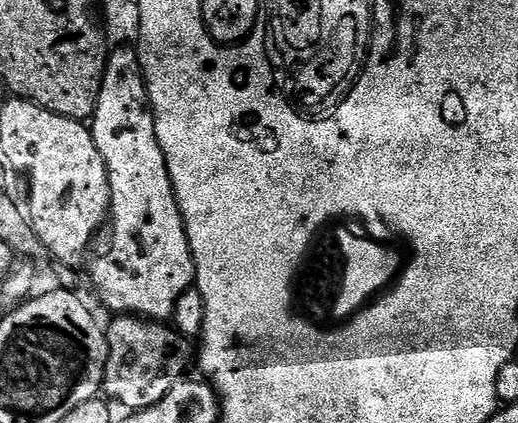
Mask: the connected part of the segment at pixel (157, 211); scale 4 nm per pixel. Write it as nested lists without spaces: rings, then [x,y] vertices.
[[[135,47],[112,48],[107,54],[107,66],[105,67],[105,75],[101,83],[101,91],[99,92],[99,102],[95,108],[95,115],[89,122],[91,138],[97,143],[97,151],[101,151],[101,159],[107,168],[109,175],[109,187],[111,188],[111,212],[109,214],[109,229],[111,225],[111,246],[107,249],[107,254],[100,261],[95,261],[91,265],[91,285],[95,288],[97,296],[103,300],[103,305],[115,315],[134,315],[136,317],[146,317],[152,321],[166,322],[168,319],[174,318],[175,308],[177,307],[177,299],[181,299],[181,295],[185,290],[195,285],[195,260],[193,259],[193,251],[191,244],[187,238],[187,225],[183,221],[183,216],[179,210],[179,204],[175,198],[173,191],[173,183],[169,175],[169,167],[165,155],[161,151],[161,143],[157,139],[157,127],[155,126],[155,113],[151,110],[151,100],[147,94],[147,84],[143,78],[143,69],[139,65],[139,51]]]

